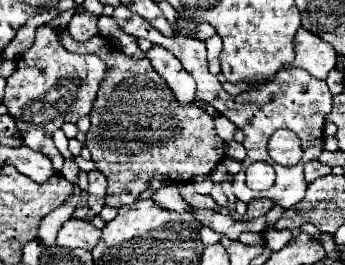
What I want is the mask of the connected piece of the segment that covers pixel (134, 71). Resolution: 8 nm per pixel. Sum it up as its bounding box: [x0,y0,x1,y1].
[59,30,225,208]

